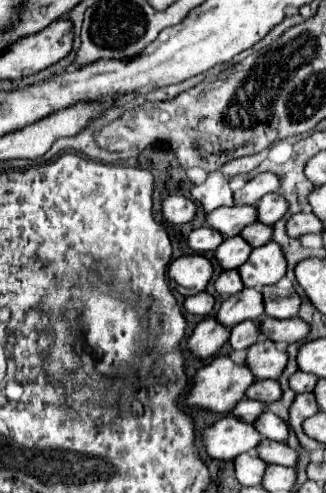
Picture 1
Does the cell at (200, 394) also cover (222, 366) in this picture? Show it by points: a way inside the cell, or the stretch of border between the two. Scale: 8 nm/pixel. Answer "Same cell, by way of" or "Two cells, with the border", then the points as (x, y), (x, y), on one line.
Same cell, by way of (221, 379)

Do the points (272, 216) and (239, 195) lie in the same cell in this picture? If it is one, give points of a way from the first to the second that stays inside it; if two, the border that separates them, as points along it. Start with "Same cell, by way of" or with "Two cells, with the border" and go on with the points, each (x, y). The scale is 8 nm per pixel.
Two cells, with the border (256, 205), (258, 205), (258, 202), (262, 199), (262, 196), (268, 195), (272, 192), (281, 191)

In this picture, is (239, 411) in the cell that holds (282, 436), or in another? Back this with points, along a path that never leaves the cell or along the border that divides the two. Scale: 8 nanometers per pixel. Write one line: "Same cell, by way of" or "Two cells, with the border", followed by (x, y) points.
Two cells, with the border (254, 425), (254, 422), (256, 422), (257, 419), (259, 419), (261, 413), (264, 413), (265, 409), (267, 409)

